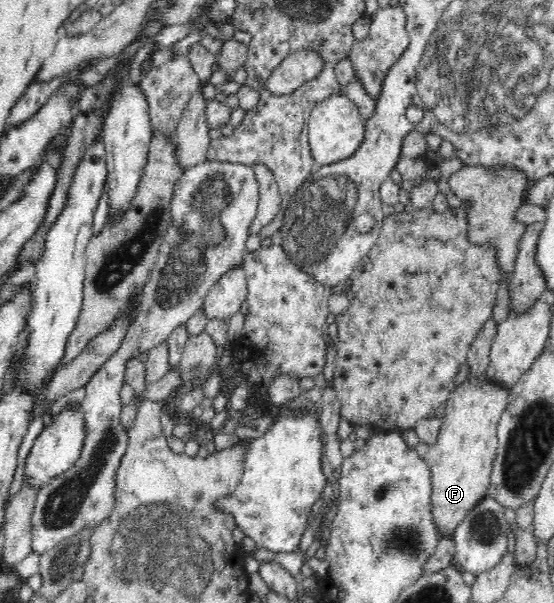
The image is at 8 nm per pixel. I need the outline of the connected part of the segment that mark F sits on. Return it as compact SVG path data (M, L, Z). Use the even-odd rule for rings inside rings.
M487 376L468 377L454 387L446 402L442 427L437 440L429 445L429 451L424 457L431 471L431 512L435 525L438 527L440 538L454 538L457 526L466 518L470 510L485 496L490 485L492 466L497 454L497 432L499 419L507 406L509 389L497 385Z

